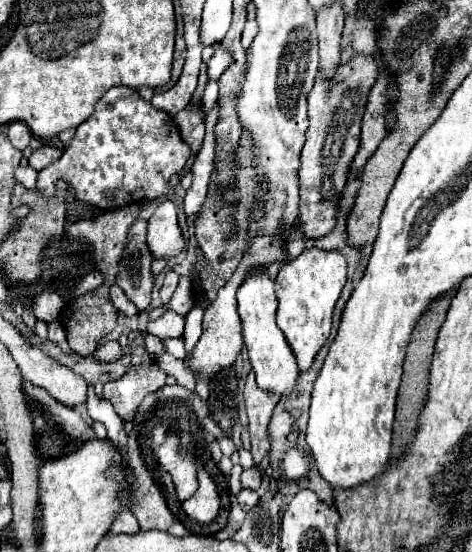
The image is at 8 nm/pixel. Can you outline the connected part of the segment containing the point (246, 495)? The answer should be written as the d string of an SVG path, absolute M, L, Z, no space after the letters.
M242 489L238 495L238 503L244 511L250 511L258 501L260 501L260 495L258 491L252 491L252 489Z

